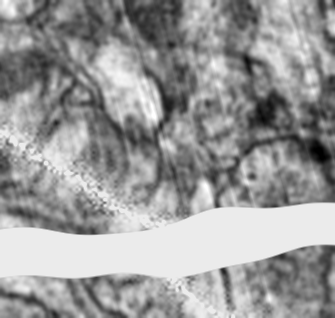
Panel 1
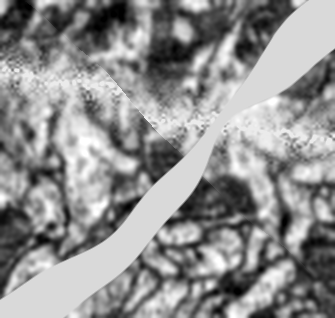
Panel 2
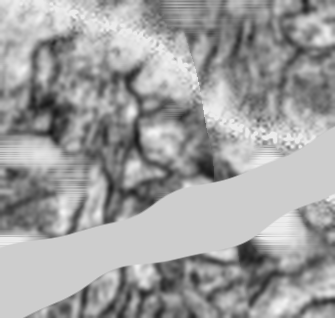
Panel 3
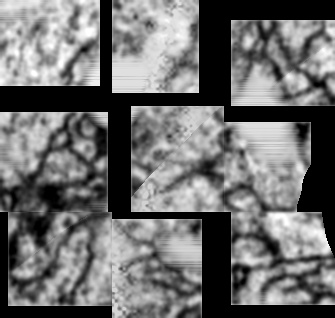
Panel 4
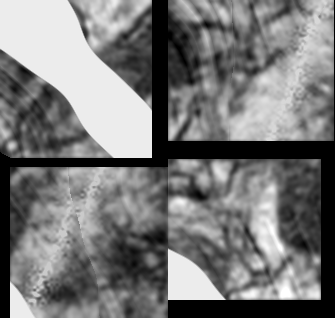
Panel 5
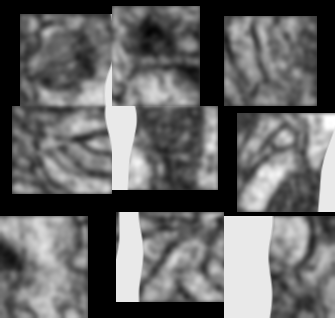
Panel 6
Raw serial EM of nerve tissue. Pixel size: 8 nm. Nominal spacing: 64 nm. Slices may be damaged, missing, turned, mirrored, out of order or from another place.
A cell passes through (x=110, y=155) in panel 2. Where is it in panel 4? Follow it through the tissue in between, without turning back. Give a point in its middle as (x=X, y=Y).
(x=106, y=278)

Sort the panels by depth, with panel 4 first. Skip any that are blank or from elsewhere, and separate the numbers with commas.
4, 3, 1, 6, 5, 2

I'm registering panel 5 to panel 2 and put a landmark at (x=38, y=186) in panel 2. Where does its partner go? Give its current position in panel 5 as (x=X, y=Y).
(x=118, y=181)

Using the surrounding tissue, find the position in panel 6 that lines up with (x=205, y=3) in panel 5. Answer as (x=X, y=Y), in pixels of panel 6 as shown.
(x=93, y=125)

